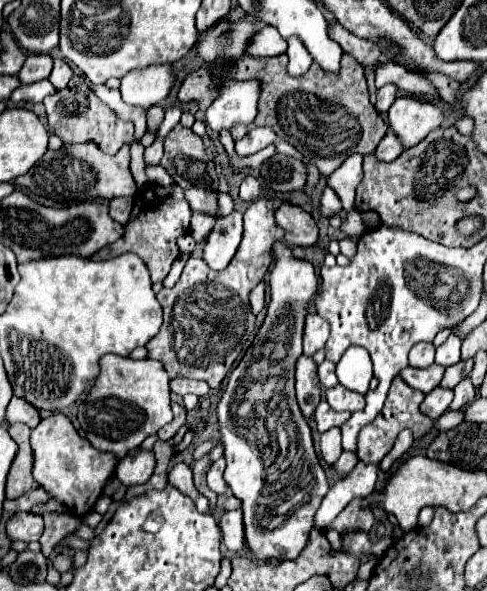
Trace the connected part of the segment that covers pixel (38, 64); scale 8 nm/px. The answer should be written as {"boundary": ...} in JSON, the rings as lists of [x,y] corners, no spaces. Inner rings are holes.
{"boundary":[[[29,55],[21,73],[19,81],[21,83],[35,83],[41,79],[47,79],[53,67],[53,57],[51,55]]]}

